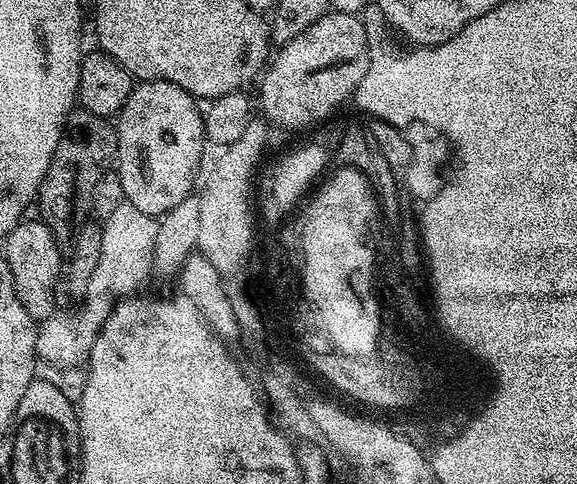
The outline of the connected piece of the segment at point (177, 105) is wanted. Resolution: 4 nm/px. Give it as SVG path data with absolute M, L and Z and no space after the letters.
M162 79L138 82L116 116L115 130L115 170L123 181L126 203L160 217L194 194L193 182L201 167L201 154L207 148L205 121L198 100L182 87Z

